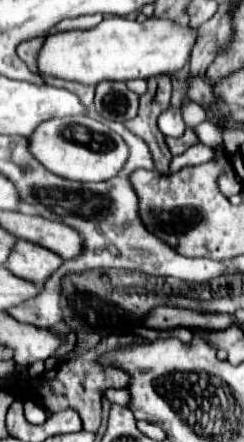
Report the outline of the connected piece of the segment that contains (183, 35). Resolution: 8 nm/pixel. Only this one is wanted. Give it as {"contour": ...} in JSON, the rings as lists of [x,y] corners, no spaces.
{"contour":[[[106,17],[100,25],[86,31],[60,31],[48,35],[38,51],[38,73],[60,77],[84,85],[100,81],[148,79],[152,75],[174,75],[190,59],[196,31],[180,27],[168,19],[146,19],[144,23],[126,17]]]}

